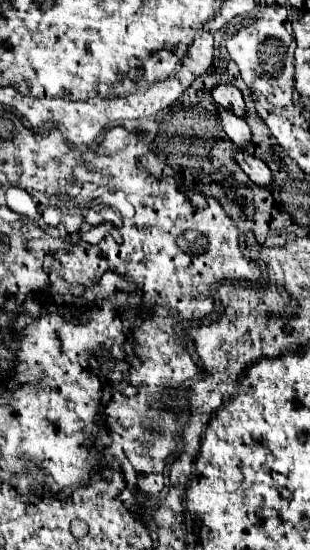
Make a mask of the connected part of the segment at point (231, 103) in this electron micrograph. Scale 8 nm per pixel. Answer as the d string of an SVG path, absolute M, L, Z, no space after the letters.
M218 85L212 89L212 97L220 107L226 107L230 113L244 117L246 115L246 105L244 105L244 97L240 93L240 89L236 89L234 85Z

